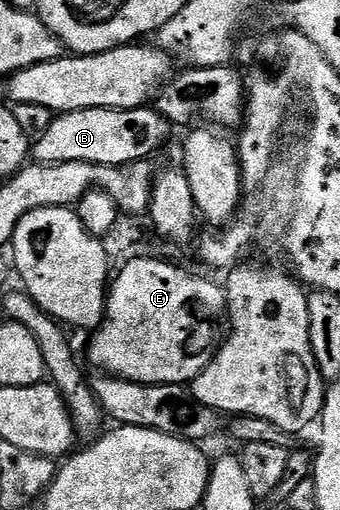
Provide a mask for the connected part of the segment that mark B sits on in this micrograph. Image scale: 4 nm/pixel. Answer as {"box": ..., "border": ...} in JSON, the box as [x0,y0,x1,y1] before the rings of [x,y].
{"box":[34,106,170,167],"border":[[[151,106],[129,111],[114,109],[82,109],[55,116],[50,125],[35,140],[34,159],[38,163],[69,163],[86,161],[103,167],[120,167],[124,163],[147,160],[168,139],[170,124]]]}

